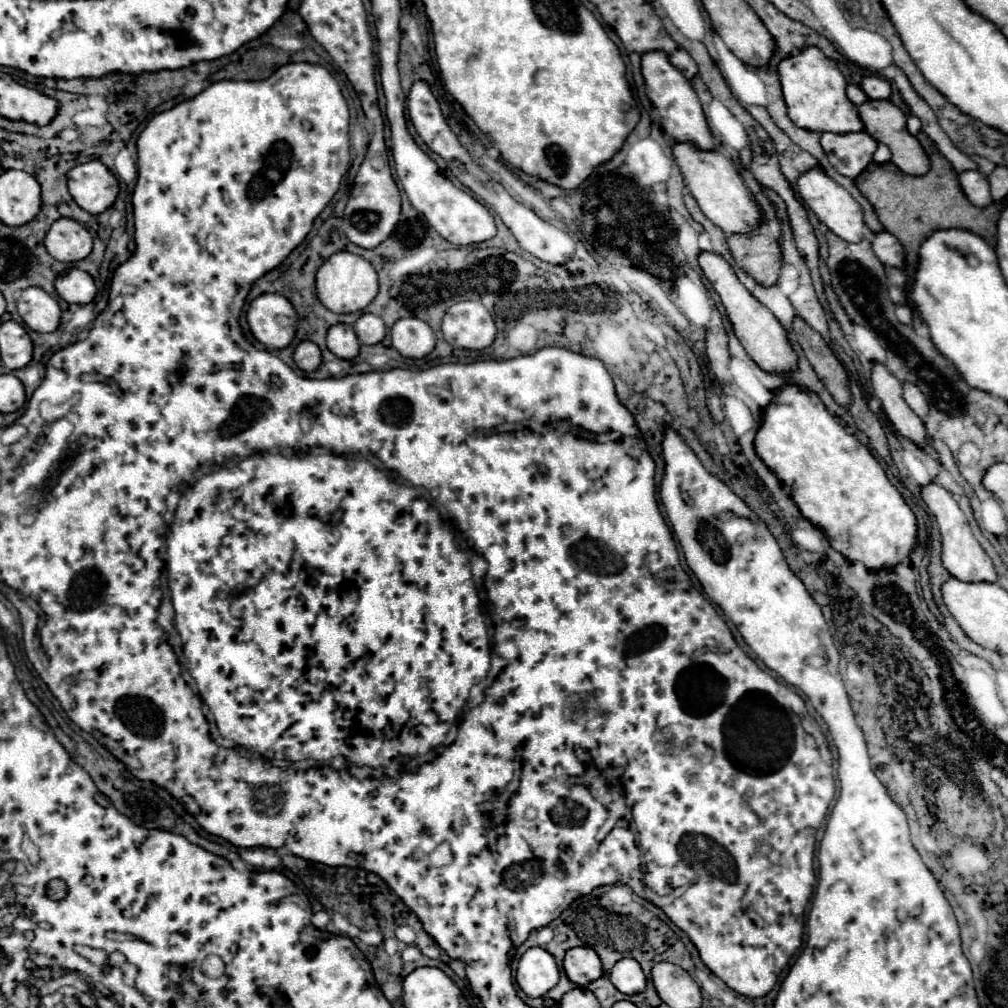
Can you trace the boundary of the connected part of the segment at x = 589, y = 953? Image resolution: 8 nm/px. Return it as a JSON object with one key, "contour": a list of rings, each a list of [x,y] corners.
{"contour":[[[583,946],[567,950],[563,968],[569,980],[581,988],[585,988],[589,982],[603,976],[603,966],[601,966],[597,952],[591,948],[583,948]]]}

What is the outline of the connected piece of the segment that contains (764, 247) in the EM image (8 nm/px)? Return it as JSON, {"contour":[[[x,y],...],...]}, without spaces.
{"contour":[[[765,224],[751,236],[733,234],[727,236],[727,246],[737,266],[745,270],[757,284],[775,284],[777,270],[781,264],[781,250],[777,240],[767,234]]]}

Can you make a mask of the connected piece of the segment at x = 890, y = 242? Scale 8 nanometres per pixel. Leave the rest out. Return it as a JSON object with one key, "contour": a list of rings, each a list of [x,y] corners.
{"contour":[[[879,232],[873,238],[873,252],[879,256],[879,260],[885,266],[895,266],[895,268],[905,268],[905,252],[899,240],[889,234],[889,232]]]}

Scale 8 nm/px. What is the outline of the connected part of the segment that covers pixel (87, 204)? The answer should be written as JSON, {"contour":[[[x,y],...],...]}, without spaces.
{"contour":[[[91,160],[69,172],[69,188],[85,212],[101,214],[113,206],[119,194],[119,180],[101,160]]]}

